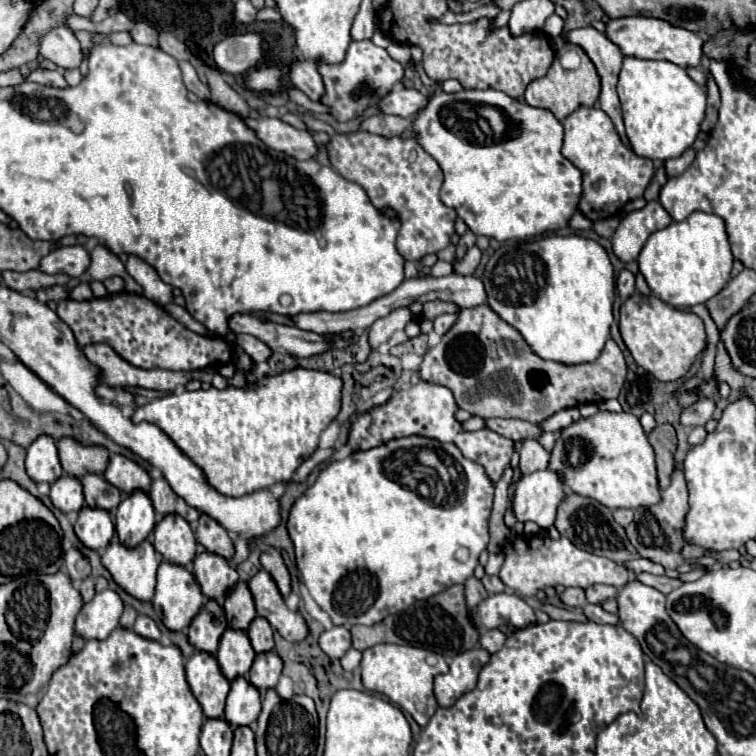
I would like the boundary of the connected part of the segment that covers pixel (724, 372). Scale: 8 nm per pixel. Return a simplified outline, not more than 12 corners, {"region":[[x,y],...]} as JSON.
{"region":[[718,343],[716,377],[732,391],[744,389],[742,375],[732,367],[722,343]]}

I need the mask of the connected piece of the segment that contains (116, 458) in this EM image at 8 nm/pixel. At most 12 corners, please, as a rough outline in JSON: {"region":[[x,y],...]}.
{"region":[[118,453],[104,477],[122,493],[150,489],[148,471]]}

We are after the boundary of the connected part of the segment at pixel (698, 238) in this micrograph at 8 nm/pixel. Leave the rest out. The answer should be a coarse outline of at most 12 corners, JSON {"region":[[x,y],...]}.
{"region":[[696,211],[652,233],[638,263],[672,307],[728,283],[724,221]]}

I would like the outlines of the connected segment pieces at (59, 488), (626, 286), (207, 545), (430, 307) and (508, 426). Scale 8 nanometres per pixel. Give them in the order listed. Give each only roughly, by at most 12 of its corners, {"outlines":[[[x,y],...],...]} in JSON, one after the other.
{"outlines":[[[64,473],[50,499],[64,513],[84,507],[82,481]],[[622,269],[616,281],[620,299],[634,293],[634,275]],[[204,513],[196,523],[196,539],[204,549],[228,561],[234,543],[228,531]],[[446,301],[424,303],[422,317],[436,319],[442,313],[456,313],[458,307]],[[488,419],[488,429],[526,441],[542,435],[540,425],[522,419]]]}

